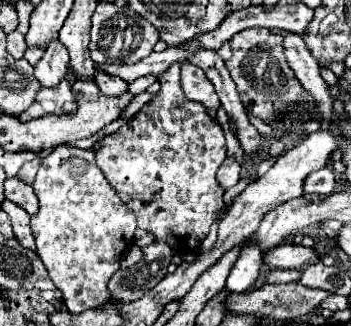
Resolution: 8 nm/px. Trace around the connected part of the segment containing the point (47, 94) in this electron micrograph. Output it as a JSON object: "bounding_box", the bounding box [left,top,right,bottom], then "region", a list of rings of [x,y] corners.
{"bounding_box":[20,79,78,121],"region":[[[66,79],[58,85],[58,89],[46,89],[46,87],[42,87],[42,91],[36,97],[36,105],[32,109],[28,109],[24,115],[20,115],[20,119],[22,121],[34,119],[42,111],[44,113],[54,113],[54,115],[69,114],[75,112],[78,108],[72,92],[72,85]]]}

